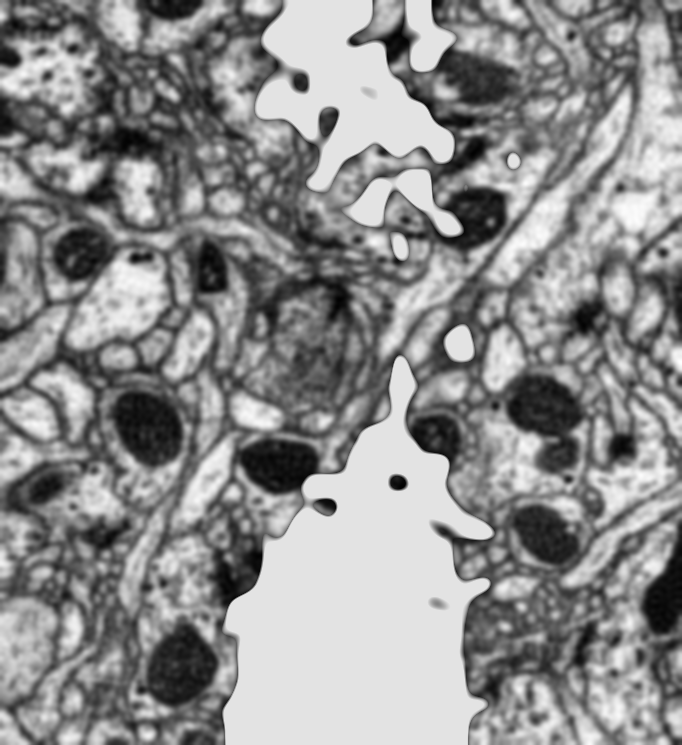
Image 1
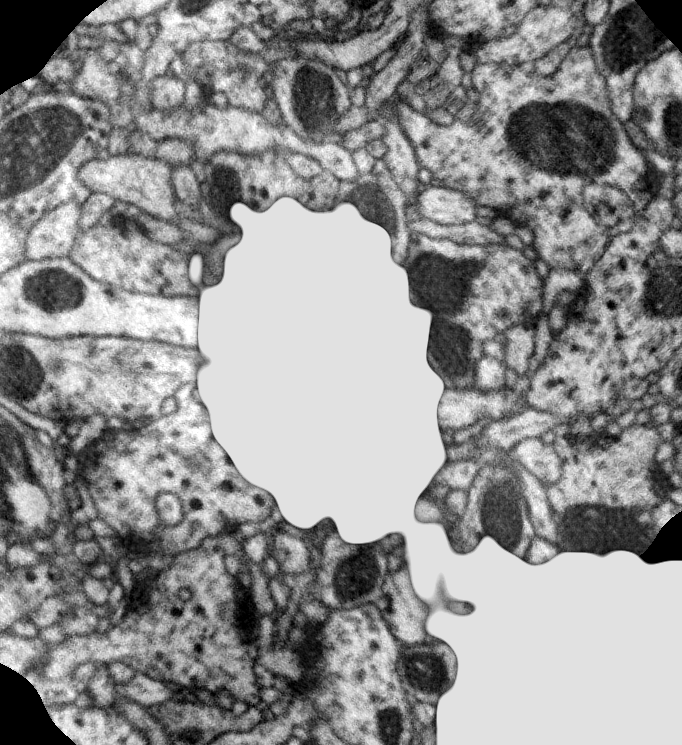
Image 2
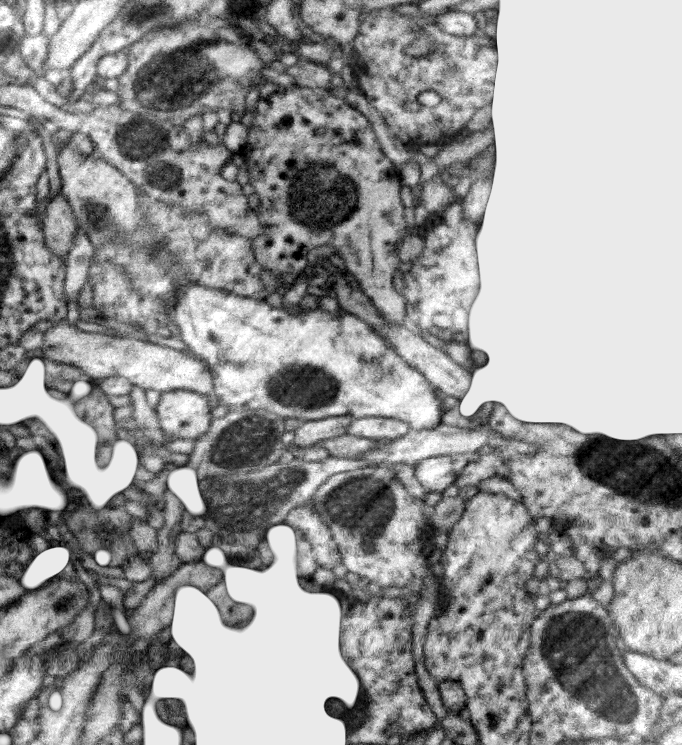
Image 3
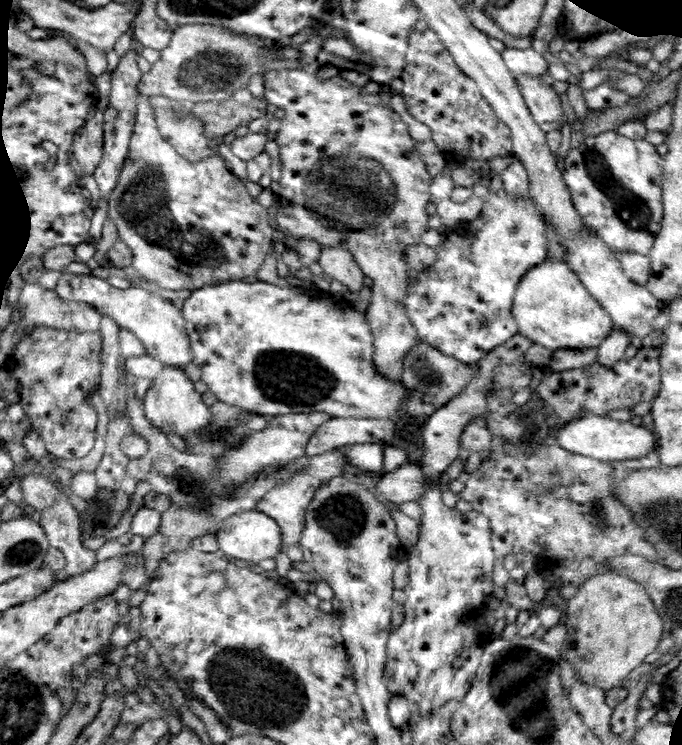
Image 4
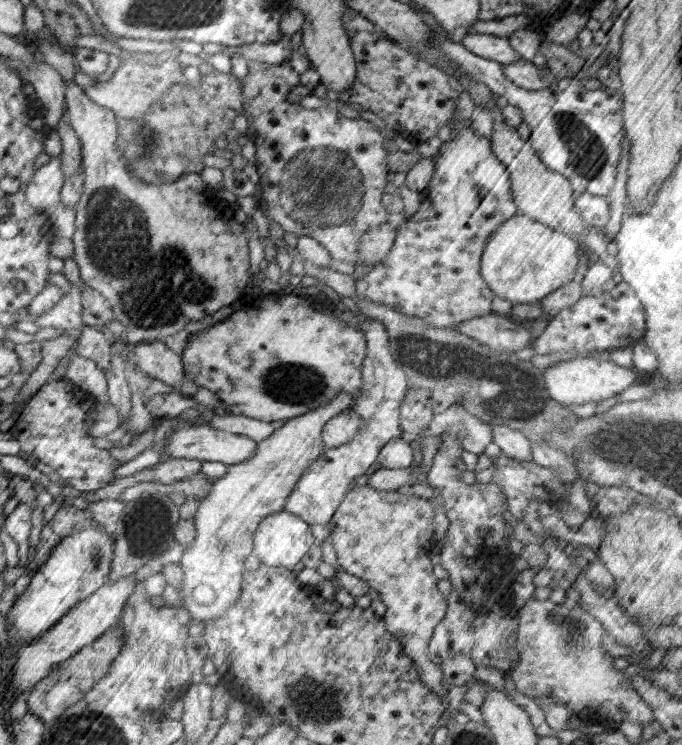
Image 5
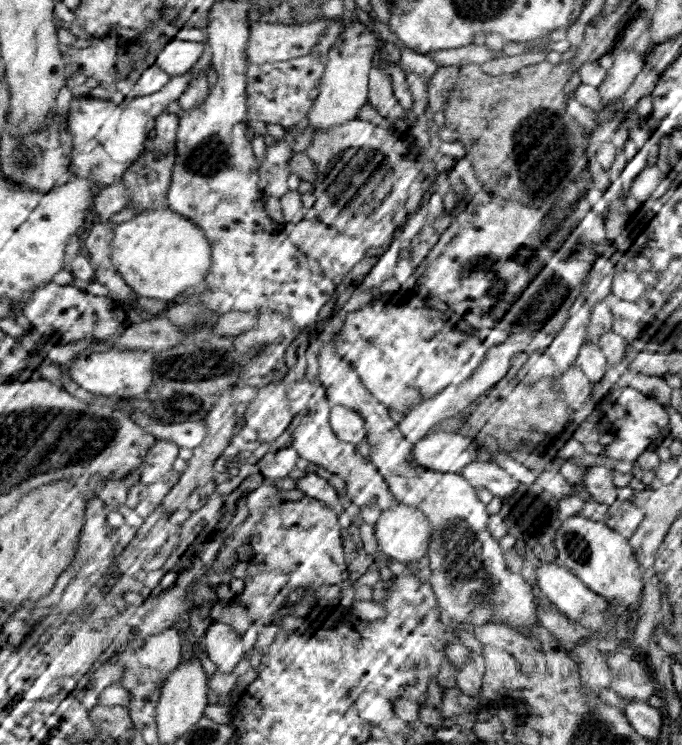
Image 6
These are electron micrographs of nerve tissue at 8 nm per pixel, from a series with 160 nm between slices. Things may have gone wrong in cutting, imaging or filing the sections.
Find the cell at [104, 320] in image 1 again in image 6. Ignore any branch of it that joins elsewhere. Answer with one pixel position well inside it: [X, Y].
[158, 253]

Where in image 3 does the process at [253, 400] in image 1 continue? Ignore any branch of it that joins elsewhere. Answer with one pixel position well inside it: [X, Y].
[375, 429]

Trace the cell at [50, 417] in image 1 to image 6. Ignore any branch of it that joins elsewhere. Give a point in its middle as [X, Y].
[127, 373]

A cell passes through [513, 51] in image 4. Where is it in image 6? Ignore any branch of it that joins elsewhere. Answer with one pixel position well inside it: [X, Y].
[175, 57]

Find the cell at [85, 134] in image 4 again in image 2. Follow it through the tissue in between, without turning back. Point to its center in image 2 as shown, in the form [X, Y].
[53, 237]

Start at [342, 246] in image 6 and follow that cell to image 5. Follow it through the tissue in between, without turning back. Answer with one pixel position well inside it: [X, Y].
[376, 245]

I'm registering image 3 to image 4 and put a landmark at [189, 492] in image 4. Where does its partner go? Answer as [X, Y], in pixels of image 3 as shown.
[221, 506]

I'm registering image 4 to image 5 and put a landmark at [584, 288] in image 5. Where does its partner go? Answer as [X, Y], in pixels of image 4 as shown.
[607, 341]

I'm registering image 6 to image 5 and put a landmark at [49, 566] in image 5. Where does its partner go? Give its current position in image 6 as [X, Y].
[632, 566]

